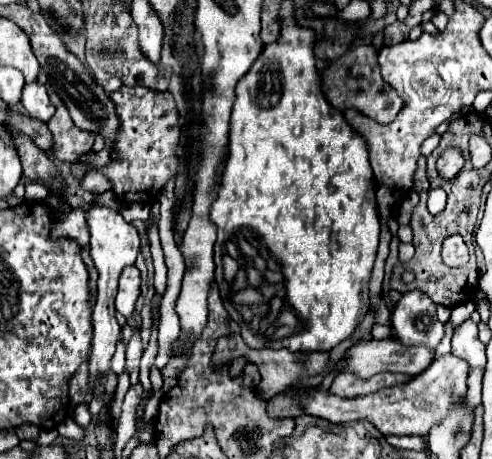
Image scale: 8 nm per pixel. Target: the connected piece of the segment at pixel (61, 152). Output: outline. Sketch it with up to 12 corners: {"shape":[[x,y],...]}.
{"shape":[[61,99],[55,115],[51,153],[61,161],[77,161],[93,149],[93,131],[79,129]]}

